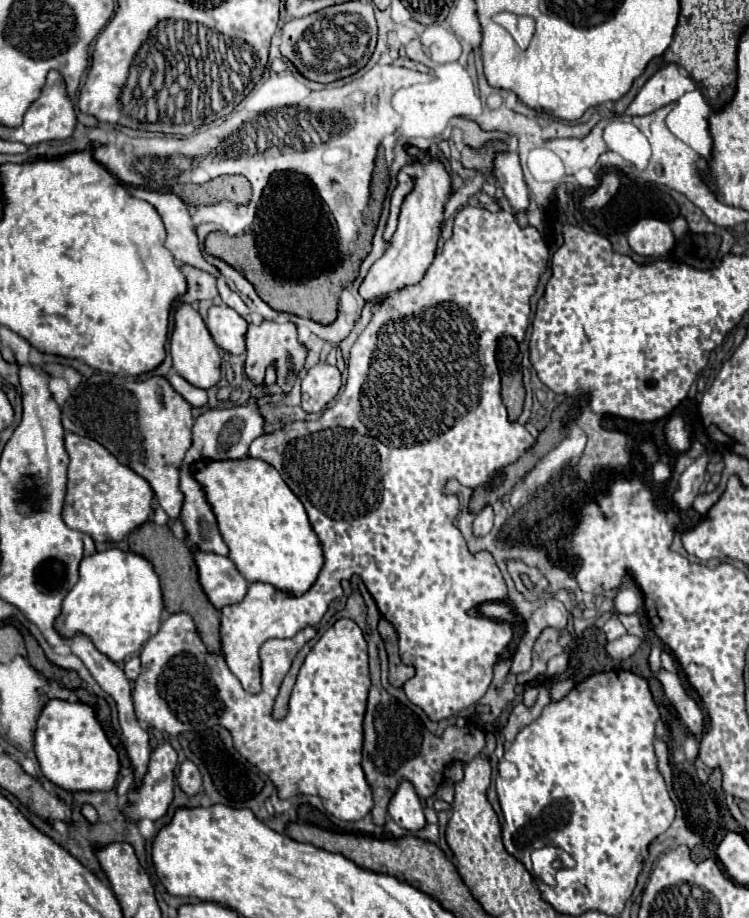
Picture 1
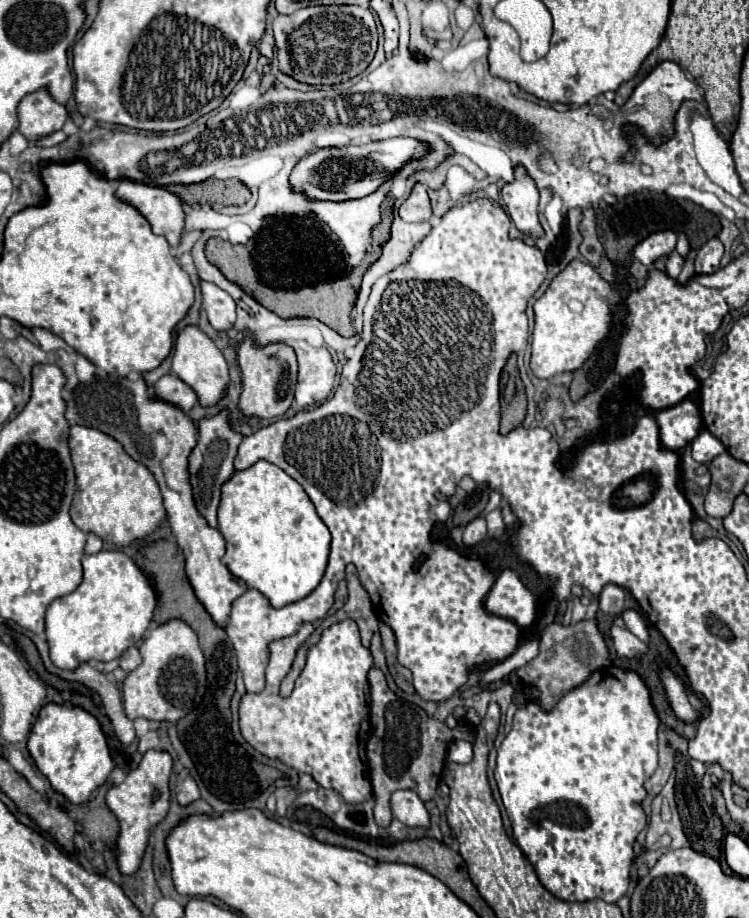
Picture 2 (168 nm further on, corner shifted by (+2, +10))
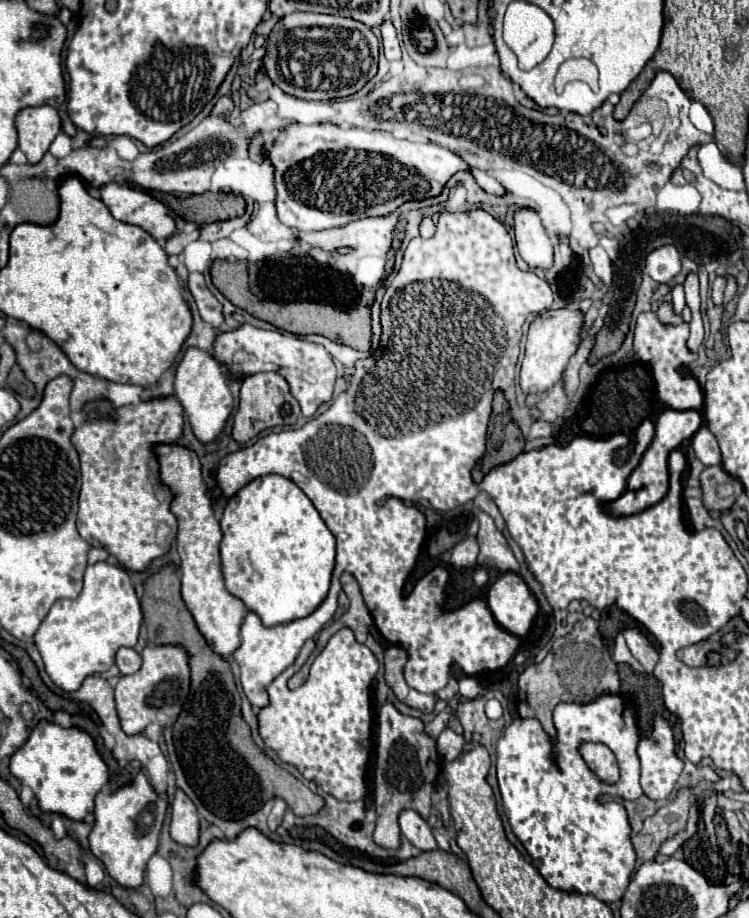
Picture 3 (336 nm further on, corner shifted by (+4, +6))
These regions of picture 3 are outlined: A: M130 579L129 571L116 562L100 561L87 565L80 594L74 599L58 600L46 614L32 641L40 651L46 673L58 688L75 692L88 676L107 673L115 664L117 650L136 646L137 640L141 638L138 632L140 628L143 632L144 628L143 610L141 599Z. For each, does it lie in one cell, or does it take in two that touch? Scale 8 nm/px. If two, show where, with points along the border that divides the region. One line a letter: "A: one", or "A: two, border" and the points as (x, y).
A: one

